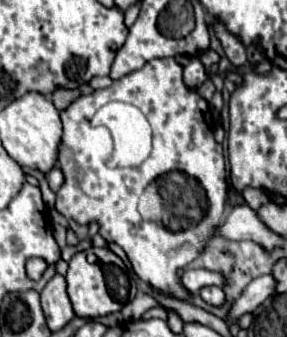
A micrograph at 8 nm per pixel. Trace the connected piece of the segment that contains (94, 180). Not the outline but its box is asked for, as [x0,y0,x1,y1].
[55,57,227,303]

